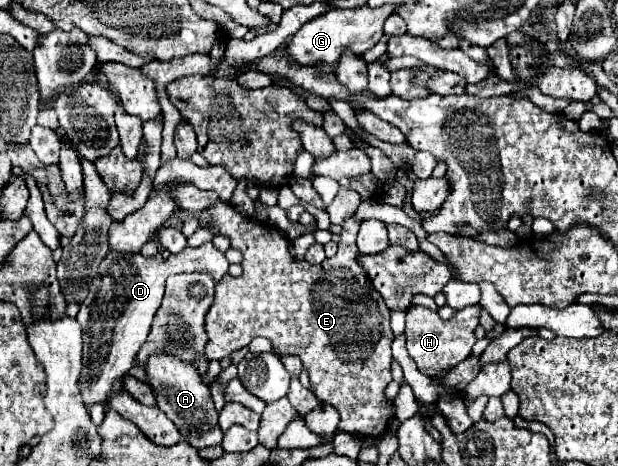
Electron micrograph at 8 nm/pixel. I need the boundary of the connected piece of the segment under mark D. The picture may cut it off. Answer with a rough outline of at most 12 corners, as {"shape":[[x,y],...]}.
{"shape":[[212,242],[110,250],[76,316],[84,404],[132,368],[168,276],[230,262]]}

